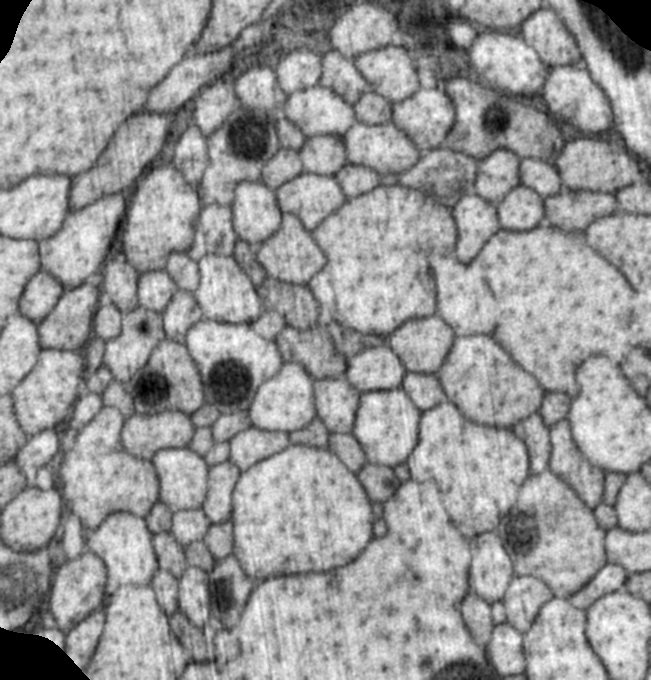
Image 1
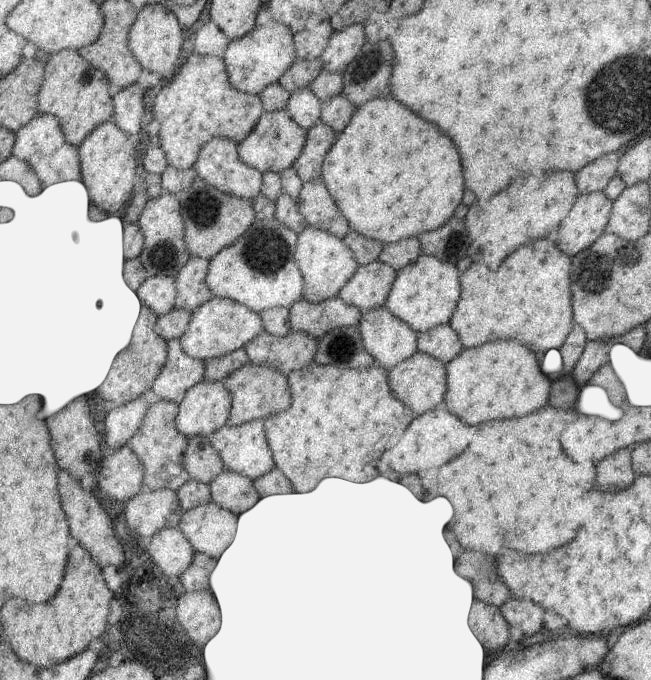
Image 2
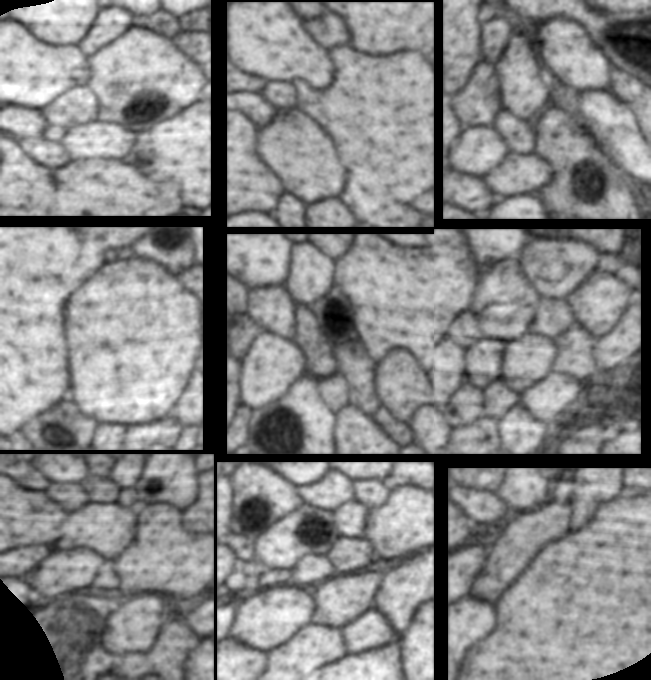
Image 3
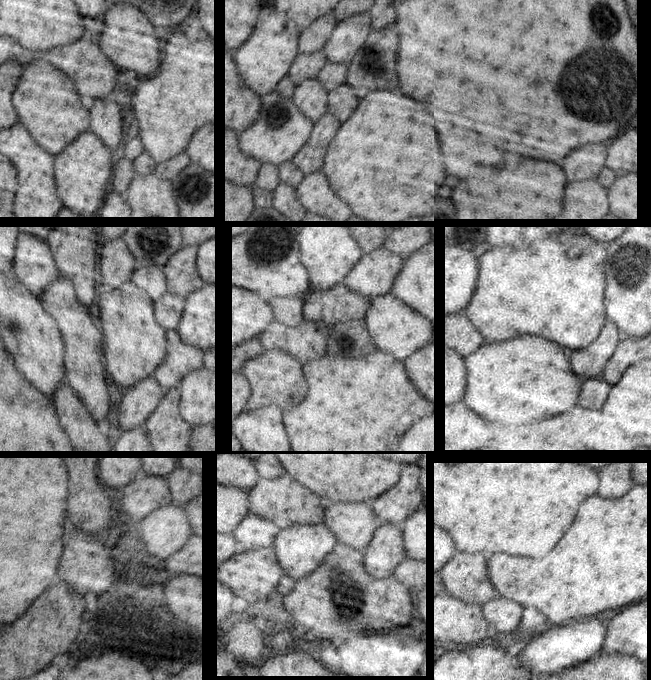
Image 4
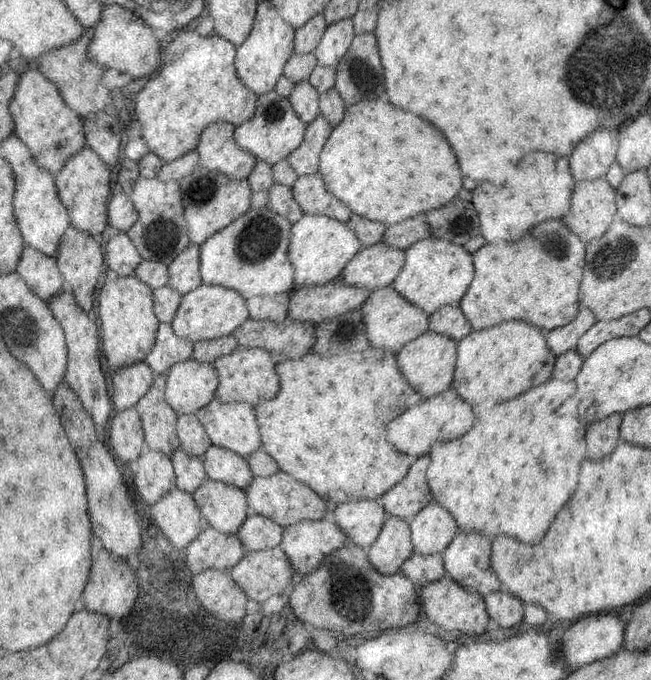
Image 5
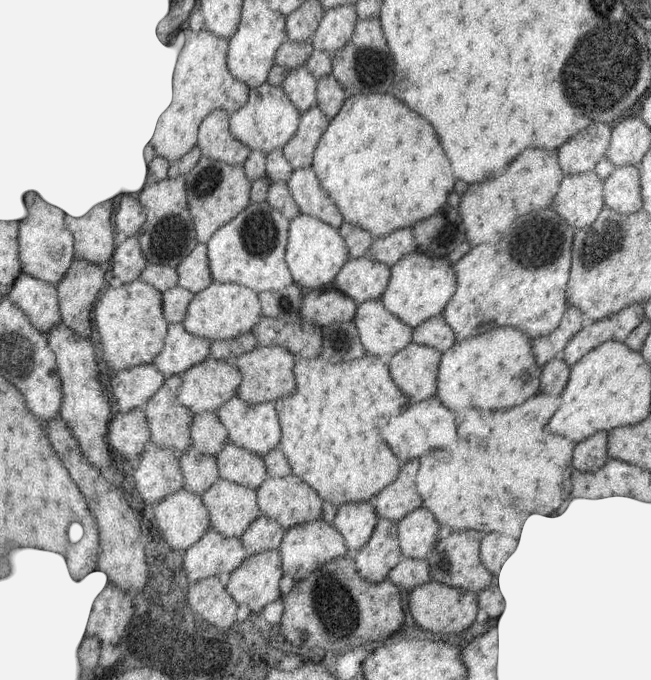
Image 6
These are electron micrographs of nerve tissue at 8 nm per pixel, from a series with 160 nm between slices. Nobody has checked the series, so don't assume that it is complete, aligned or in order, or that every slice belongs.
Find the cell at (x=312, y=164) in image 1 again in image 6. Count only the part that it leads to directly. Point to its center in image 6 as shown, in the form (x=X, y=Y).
(x=235, y=464)

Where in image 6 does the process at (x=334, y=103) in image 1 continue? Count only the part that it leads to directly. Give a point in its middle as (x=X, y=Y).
(x=232, y=510)

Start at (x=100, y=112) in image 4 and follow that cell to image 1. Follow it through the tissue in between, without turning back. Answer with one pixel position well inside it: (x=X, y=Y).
(x=40, y=448)

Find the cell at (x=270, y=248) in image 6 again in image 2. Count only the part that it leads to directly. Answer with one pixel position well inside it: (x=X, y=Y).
(x=258, y=271)

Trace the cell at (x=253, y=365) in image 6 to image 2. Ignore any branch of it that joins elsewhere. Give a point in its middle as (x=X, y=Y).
(x=256, y=392)

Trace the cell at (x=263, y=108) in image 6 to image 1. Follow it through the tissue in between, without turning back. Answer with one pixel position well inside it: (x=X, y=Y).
(x=182, y=471)

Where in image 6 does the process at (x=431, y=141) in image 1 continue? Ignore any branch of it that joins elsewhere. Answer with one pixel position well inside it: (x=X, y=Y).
(x=307, y=547)

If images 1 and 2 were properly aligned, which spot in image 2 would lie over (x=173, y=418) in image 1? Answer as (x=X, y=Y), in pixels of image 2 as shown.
(x=234, y=196)

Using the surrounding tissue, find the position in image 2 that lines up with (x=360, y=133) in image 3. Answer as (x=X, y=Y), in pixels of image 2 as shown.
(x=507, y=452)

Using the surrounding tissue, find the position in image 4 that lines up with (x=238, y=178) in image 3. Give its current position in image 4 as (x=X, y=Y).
(x=521, y=305)

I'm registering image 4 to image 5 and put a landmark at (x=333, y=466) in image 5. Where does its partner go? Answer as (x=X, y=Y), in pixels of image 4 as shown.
(x=329, y=462)

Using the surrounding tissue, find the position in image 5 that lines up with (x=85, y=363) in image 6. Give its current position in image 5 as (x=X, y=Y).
(x=88, y=352)

